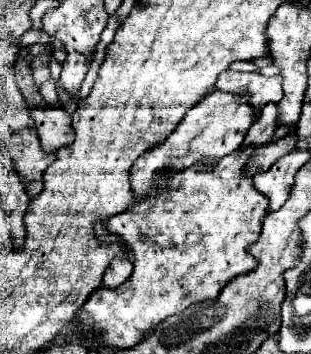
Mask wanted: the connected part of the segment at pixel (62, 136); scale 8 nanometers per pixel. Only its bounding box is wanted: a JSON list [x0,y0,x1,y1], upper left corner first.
[30,108,72,152]

